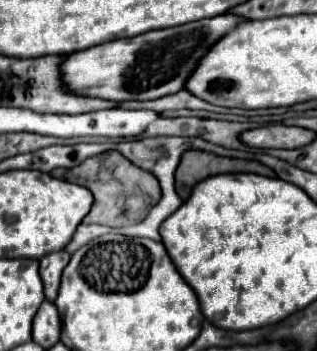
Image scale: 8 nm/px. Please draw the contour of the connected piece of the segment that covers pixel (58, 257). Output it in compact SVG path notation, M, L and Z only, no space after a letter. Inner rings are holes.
M55 251L55 253L45 255L39 261L41 263L39 275L45 283L45 297L49 301L55 301L55 297L57 297L57 291L59 291L59 285L61 285L61 273L67 267L69 259L71 259L71 255L67 251Z

